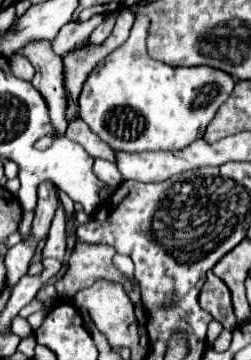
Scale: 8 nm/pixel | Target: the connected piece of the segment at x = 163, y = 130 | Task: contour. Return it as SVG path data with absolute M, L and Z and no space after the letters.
M136 17L128 41L112 51L102 67L92 71L80 93L80 117L88 127L114 151L158 151L158 149L184 149L192 141L200 139L214 119L218 107L230 97L234 89L234 77L212 67L170 67L162 61L154 61L146 53L148 19Z

